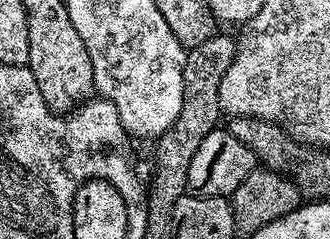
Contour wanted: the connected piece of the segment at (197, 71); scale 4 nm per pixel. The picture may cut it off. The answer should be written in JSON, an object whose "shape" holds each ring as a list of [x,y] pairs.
{"shape":[[[214,34],[205,42],[189,49],[186,53],[183,74],[182,108],[178,118],[171,128],[163,133],[155,143],[156,168],[154,170],[154,195],[148,199],[149,216],[151,221],[158,219],[164,221],[172,213],[176,205],[177,196],[187,193],[189,170],[194,153],[202,144],[202,138],[206,138],[215,129],[221,120],[222,109],[220,106],[221,78],[226,74],[230,62],[236,53],[237,41],[228,36]]]}

